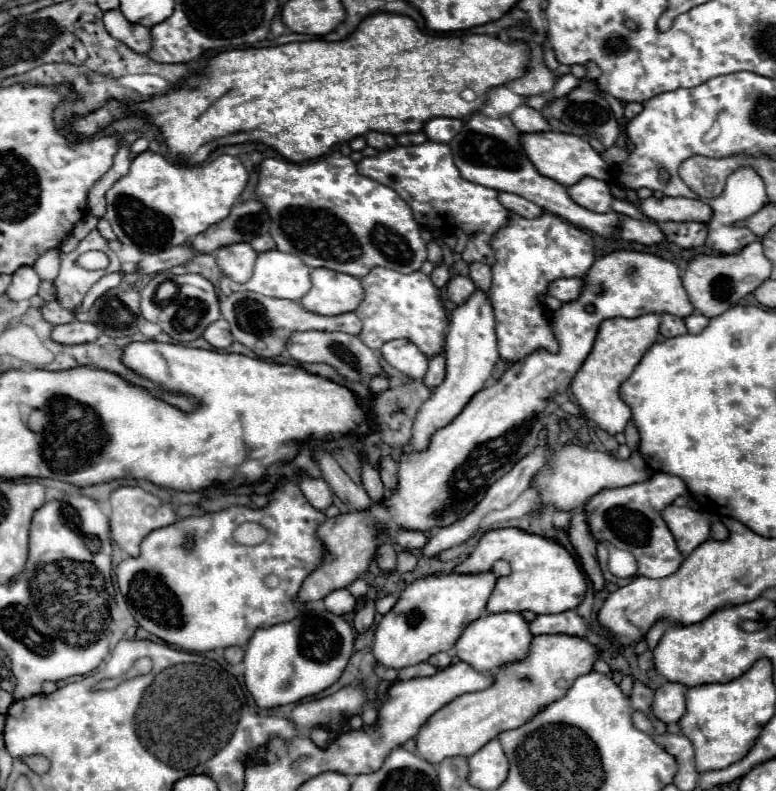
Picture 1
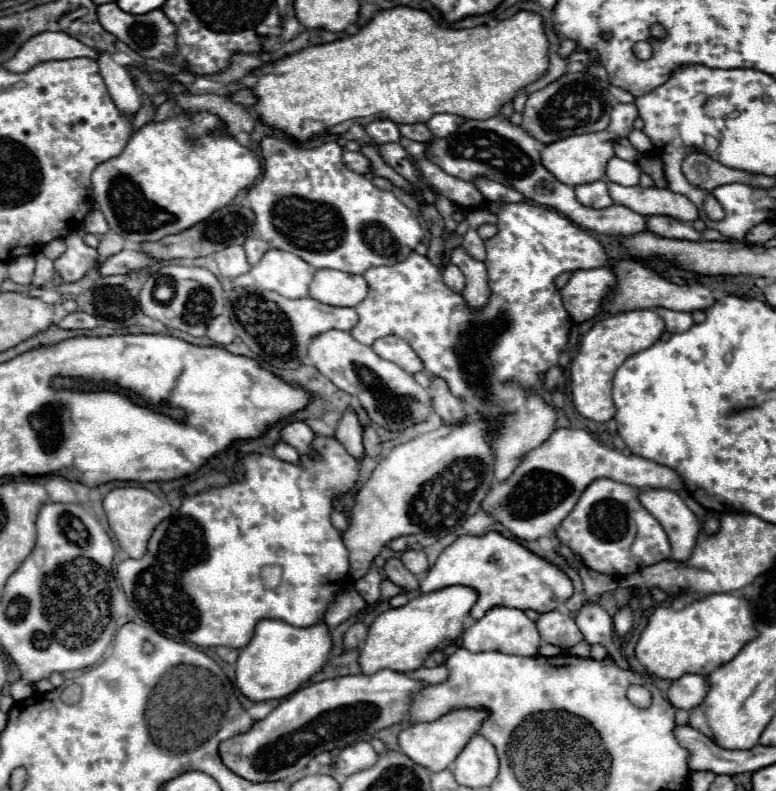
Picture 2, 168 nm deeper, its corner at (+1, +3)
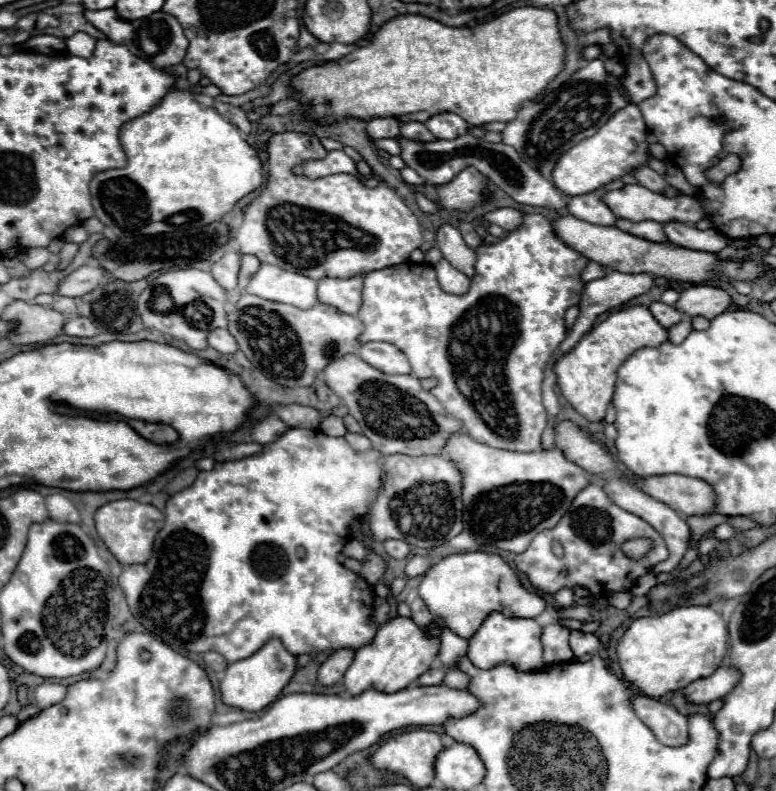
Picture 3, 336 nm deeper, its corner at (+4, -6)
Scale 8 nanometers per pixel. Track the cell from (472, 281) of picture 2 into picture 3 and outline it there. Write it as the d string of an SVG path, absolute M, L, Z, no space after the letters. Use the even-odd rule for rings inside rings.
M449 224L441 226L437 232L437 244L439 244L439 250L443 252L443 258L453 268L463 272L467 278L475 276L475 252L471 248L467 248L467 244L461 238L457 228L453 228Z

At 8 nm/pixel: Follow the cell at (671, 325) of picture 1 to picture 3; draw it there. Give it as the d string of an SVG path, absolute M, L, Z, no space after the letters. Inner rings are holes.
M653 302L651 306L649 306L649 310L651 310L651 314L655 316L655 320L663 326L663 328L671 328L671 326L675 326L677 322L681 322L683 320L683 312L679 312L679 310L675 310L673 306L667 306L667 304L663 304L663 302Z

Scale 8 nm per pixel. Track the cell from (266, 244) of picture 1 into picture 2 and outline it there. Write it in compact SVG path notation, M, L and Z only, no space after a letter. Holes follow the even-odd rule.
M250 237L250 239L246 239L244 249L246 249L248 263L254 265L254 263L258 263L258 259L262 259L262 255L264 255L270 247L268 247L266 241L262 241L262 239L258 239L258 237Z

